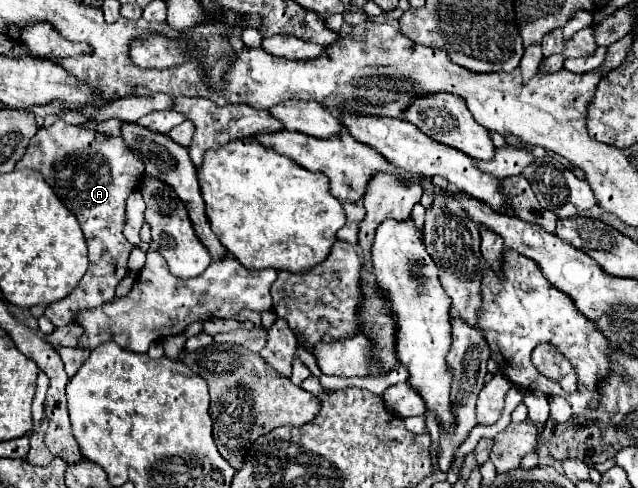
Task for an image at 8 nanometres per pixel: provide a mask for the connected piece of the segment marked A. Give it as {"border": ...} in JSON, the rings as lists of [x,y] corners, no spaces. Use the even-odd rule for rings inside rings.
{"border":[[[56,120],[52,126],[38,128],[36,136],[28,144],[26,156],[16,164],[16,170],[24,168],[42,172],[44,180],[54,188],[64,206],[76,214],[88,244],[90,266],[86,274],[66,298],[52,302],[44,312],[44,316],[60,328],[74,322],[78,312],[98,308],[116,298],[116,286],[128,274],[128,256],[134,248],[122,232],[126,224],[126,198],[144,174],[144,166],[122,138],[104,136],[94,130],[66,124],[64,120]]]}

